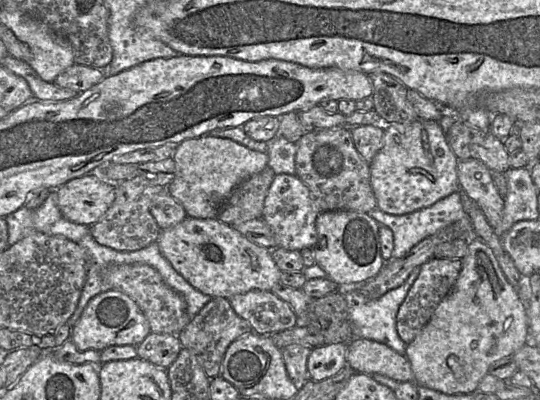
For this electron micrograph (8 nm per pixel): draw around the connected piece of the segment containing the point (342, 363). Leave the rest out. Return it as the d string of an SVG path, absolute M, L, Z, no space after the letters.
M325 344L313 348L307 360L308 379L322 381L347 367L347 345Z

